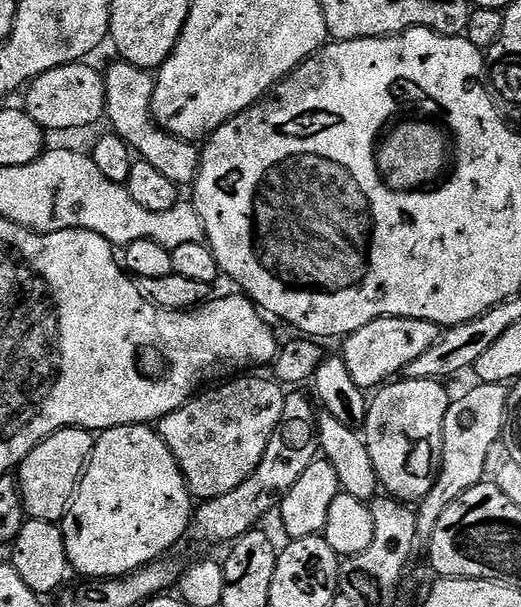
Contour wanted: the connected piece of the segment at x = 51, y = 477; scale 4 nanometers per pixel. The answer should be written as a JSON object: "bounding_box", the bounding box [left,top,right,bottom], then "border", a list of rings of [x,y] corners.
{"bounding_box":[18,427,94,524],"border":[[[63,427],[46,437],[20,463],[18,482],[24,513],[28,519],[37,519],[47,523],[59,524],[68,507],[72,504],[72,496],[80,485],[80,476],[88,466],[88,458],[92,455],[94,435],[83,427]]]}

